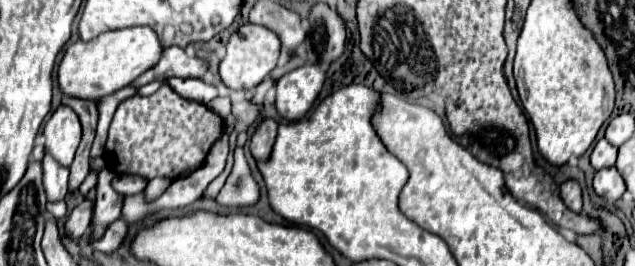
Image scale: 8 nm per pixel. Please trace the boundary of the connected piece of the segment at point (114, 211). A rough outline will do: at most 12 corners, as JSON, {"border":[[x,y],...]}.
{"border":[[98,174],[88,238],[100,240],[120,218],[122,196],[112,190],[114,174]]}

